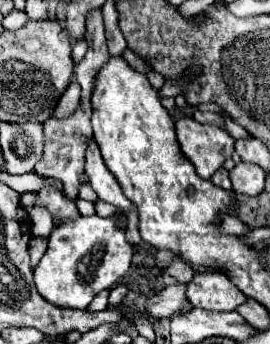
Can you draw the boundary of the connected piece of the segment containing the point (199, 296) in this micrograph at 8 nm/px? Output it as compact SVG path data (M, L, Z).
M223 271L197 273L187 285L187 299L193 307L207 311L233 311L247 301Z

